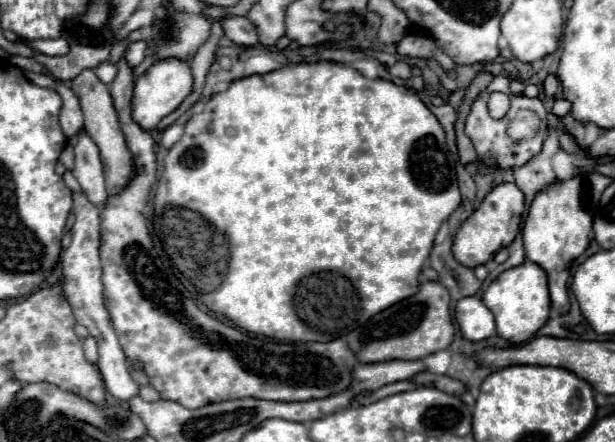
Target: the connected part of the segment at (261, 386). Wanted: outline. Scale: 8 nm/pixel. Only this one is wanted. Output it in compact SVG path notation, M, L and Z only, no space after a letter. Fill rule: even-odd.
M120 59L118 61L118 75L116 79L112 81L110 85L110 95L114 99L114 107L118 111L118 117L120 117L120 125L122 125L122 131L126 135L126 143L128 143L128 149L130 153L134 155L134 165L136 165L136 175L134 179L130 181L130 185L114 195L114 197L108 197L108 203L106 207L100 211L100 219L102 219L102 225L100 225L100 257L102 257L102 269L104 269L104 275L102 275L102 281L104 281L104 295L106 295L106 309L112 317L112 325L114 325L114 331L120 339L120 345L124 349L124 353L128 355L128 359L140 359L144 363L144 373L148 373L148 377L152 379L154 387L160 391L160 395L164 399L170 399L170 401L178 401L180 405L188 407L188 409L196 409L196 407L204 407L208 403L214 403L214 401L228 401L228 399L242 399L242 397L256 397L256 399L272 399L272 401L312 401L312 399L324 399L328 395L336 395L336 393L342 393L344 389L348 389L352 385L352 367L358 363L356 361L356 355L352 355L352 349L348 347L348 343L344 339L334 339L334 341L328 341L328 343L276 343L276 341L268 341L268 339L260 339L260 337L252 337L232 325L226 325L222 323L220 319L208 315L206 311L202 309L194 309L198 305L194 305L194 301L190 297L186 297L184 293L178 291L178 287L170 281L168 277L168 271L160 265L160 259L154 251L154 245L152 245L152 237L150 237L150 231L146 227L146 219L144 219L144 203L148 201L148 193L150 193L150 187L154 183L154 175L156 175L156 157L154 157L154 139L152 139L152 133L150 131L144 131L134 119L132 119L132 91L134 91L134 73L132 73L132 67L128 67L126 59Z

